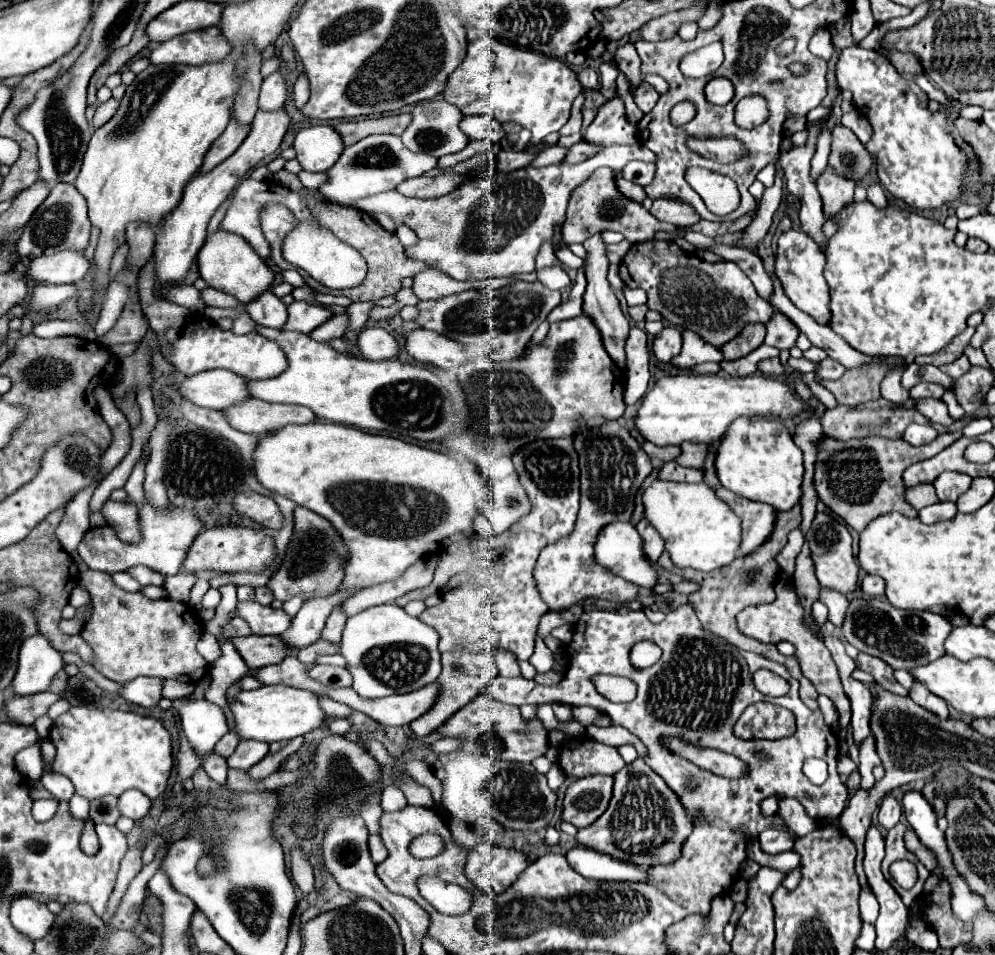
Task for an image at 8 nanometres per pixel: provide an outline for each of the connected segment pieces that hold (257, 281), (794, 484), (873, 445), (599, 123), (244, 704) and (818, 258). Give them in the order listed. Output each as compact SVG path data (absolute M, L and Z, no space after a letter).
M220 230L214 232L200 248L198 270L200 270L200 276L208 282L208 286L234 296L240 304L248 304L256 300L256 296L270 290L274 282L272 268L248 244L244 244L244 238L236 234L220 232Z
M764 416L756 420L734 420L728 426L728 432L720 438L714 468L724 488L748 500L766 502L776 510L790 510L800 498L804 474L802 452L780 420L768 420Z
M962 432L940 434L934 442L916 448L904 440L888 440L888 438L864 438L848 442L836 442L824 438L822 448L818 452L816 474L814 474L814 486L818 498L834 514L842 516L846 524L852 526L856 532L862 532L872 520L876 520L876 516L884 516L888 512L900 512L908 518L916 518L916 510L908 506L908 502L904 500L904 488L906 488L902 480L904 470L918 460L936 456L958 438L962 438Z
M618 96L608 100L586 128L584 140L592 146L612 146L612 144L636 144L636 126L628 124L624 116L624 104Z
M262 686L258 690L238 692L234 700L228 702L234 720L234 732L240 738L252 738L260 742L278 742L278 740L292 740L296 736L304 736L306 732L324 724L326 716L318 706L316 694L308 690L298 690L290 686Z
M786 230L778 238L778 254L774 272L782 282L782 288L786 296L792 300L794 306L798 306L802 312L810 314L816 322L828 324L830 322L830 306L828 306L828 284L822 276L824 270L824 254L818 248L818 244L804 232L804 230Z

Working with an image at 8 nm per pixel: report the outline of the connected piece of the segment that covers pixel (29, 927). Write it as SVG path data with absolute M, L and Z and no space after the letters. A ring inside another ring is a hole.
M20 896L12 900L10 920L18 932L30 938L42 938L50 930L54 922L54 914L46 908L46 904L38 900L30 900L28 896Z

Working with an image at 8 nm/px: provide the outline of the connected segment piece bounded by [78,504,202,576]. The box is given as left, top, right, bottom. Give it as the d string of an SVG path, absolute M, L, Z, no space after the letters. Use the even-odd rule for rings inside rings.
M144 504L140 508L138 524L140 524L140 534L142 534L140 544L124 544L116 536L116 530L110 526L90 528L78 546L80 558L86 562L86 566L90 570L108 572L108 574L126 572L128 568L142 564L142 566L148 566L148 568L152 568L164 576L174 576L180 572L180 564L186 556L186 550L202 528L202 522L194 514L190 514L188 510L170 506L164 512L156 512L150 504Z

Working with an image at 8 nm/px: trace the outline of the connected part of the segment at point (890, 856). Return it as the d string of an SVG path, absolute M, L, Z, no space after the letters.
M896 824L896 828L888 830L888 834L886 834L886 856L884 856L884 862L882 862L882 874L884 874L886 880L892 878L890 872L888 872L892 862L904 858L904 860L910 860L910 862L916 864L916 856L912 852L908 852L906 846L904 846L904 832L906 832L906 826Z

